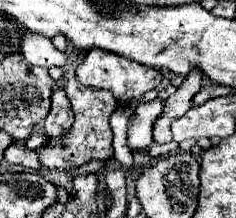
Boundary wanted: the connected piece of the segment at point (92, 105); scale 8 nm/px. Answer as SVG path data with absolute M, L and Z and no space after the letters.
M74 77L68 79L66 83L66 95L72 97L72 109L74 109L74 125L62 133L60 137L52 137L46 141L40 149L36 149L40 165L46 169L58 169L58 171L68 171L74 167L80 167L92 159L112 159L114 149L112 149L112 127L110 127L110 115L116 111L118 103L112 97L112 93L104 89L88 89L82 87Z

